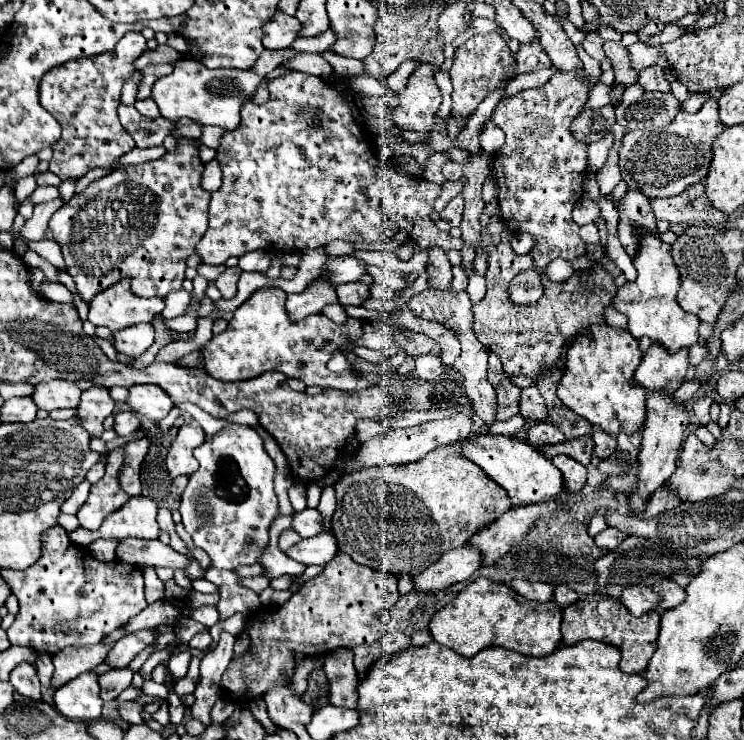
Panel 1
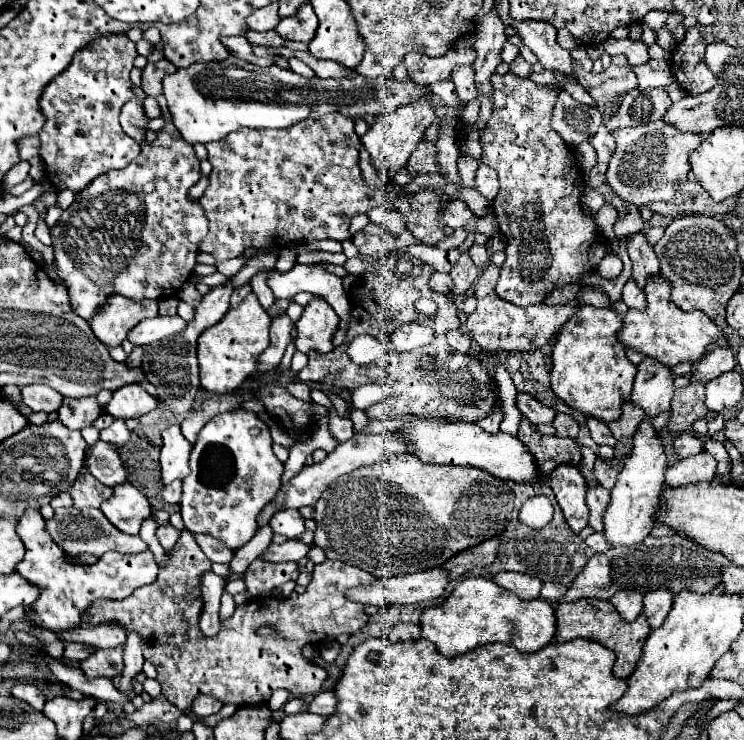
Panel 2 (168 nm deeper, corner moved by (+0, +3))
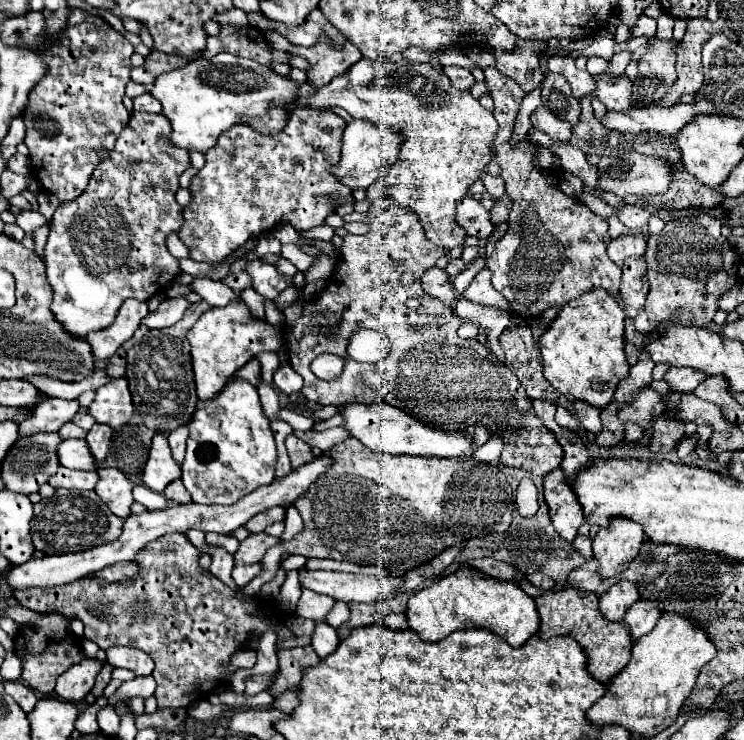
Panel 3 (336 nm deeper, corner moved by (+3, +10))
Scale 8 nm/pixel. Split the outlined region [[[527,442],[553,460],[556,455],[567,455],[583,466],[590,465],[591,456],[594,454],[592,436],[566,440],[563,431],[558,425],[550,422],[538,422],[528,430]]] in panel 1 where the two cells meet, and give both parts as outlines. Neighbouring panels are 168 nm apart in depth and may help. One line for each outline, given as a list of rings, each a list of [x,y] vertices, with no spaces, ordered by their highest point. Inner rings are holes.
[[[538,422],[528,431],[527,442],[534,448],[555,445],[566,440],[563,431],[555,423]]]
[[[592,436],[573,438],[561,443],[538,447],[538,451],[547,459],[553,460],[556,455],[567,455],[583,466],[590,465],[591,456],[594,454]]]

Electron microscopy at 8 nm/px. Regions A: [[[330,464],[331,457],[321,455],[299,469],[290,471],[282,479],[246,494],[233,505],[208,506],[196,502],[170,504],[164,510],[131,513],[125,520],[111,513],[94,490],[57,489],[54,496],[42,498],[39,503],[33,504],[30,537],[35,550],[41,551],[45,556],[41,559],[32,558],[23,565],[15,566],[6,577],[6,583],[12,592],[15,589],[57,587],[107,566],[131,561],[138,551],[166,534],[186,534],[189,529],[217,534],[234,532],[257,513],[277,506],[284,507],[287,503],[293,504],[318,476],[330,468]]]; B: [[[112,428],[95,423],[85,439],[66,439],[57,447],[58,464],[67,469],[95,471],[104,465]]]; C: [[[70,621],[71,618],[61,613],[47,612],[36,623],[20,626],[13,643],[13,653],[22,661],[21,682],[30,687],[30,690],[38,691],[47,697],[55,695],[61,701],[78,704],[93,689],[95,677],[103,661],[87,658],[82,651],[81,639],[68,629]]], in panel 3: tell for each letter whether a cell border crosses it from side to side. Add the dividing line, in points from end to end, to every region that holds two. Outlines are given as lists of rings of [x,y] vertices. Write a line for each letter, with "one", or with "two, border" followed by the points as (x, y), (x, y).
A: two, border (123, 520), (121, 533), (114, 540), (84, 550), (53, 553), (45, 556)
B: two, border (85, 439), (86, 447), (93, 459), (95, 468)
C: two, border (86, 659), (82, 659), (70, 666), (55, 681), (53, 694)

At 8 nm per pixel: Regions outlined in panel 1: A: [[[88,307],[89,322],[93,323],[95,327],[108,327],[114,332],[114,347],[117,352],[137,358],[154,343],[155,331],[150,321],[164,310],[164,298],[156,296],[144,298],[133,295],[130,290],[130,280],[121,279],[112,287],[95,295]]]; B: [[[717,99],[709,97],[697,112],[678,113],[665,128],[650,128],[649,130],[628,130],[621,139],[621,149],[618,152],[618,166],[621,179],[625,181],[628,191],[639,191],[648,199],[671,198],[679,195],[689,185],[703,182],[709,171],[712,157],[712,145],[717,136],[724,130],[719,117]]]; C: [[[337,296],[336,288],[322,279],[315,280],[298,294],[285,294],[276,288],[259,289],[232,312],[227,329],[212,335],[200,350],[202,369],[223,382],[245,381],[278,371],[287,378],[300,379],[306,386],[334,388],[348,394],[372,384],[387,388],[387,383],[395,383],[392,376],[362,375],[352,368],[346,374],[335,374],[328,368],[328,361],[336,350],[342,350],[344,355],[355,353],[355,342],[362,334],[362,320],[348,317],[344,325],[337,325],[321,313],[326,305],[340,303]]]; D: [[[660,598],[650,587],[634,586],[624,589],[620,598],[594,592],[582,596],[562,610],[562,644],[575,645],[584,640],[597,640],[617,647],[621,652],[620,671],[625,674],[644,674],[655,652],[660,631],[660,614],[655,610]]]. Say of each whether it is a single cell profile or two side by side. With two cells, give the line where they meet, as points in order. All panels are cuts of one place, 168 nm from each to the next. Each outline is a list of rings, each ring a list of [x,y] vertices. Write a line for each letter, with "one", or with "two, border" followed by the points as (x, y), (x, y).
A: two, border (149, 322), (139, 322), (114, 332)
B: one
C: two, border (287, 294), (284, 309), (295, 321), (309, 314), (320, 312)
D: two, border (619, 598), (618, 600), (634, 616), (639, 616), (647, 610), (654, 609)

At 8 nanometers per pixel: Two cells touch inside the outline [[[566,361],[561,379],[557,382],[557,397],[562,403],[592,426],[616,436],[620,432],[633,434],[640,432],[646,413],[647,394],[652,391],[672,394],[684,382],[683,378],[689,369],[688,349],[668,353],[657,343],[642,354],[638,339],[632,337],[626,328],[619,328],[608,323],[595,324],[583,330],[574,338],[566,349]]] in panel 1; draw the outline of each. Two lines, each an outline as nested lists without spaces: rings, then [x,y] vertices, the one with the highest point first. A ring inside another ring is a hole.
[[[604,322],[595,324],[588,327],[588,330],[583,330],[570,342],[566,349],[566,358],[565,369],[557,382],[556,393],[569,410],[609,435],[616,436],[620,432],[633,434],[642,430],[648,391],[639,386],[633,377],[643,358],[638,339],[633,338],[626,328],[615,327]]]
[[[657,343],[643,354],[641,364],[635,370],[633,377],[645,391],[672,394],[684,382],[683,378],[689,369],[688,349],[676,353],[668,353]]]

